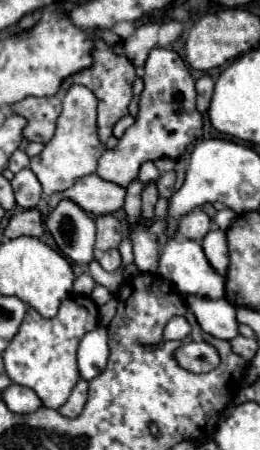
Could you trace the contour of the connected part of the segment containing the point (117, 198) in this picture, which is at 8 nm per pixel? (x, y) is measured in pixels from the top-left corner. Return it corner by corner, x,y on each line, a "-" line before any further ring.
87,175
87,177
77,179
73,183
73,187
69,187
61,193
53,193
49,199
49,207
55,209
61,199
71,199
85,213
107,215
107,213
113,213
123,207
125,189
115,183
103,181
99,175

